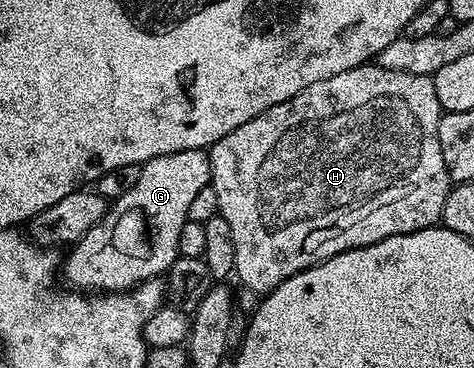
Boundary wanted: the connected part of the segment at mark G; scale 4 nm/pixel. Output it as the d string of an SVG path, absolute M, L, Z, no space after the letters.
M185 150L184 152L168 152L168 156L156 156L152 160L141 163L142 171L140 172L140 180L136 180L134 187L128 192L124 192L124 196L113 199L109 203L104 220L100 220L100 224L96 224L92 229L84 235L79 242L74 243L69 247L68 253L70 254L60 266L60 274L64 279L66 277L65 285L73 288L79 292L105 292L107 294L121 294L123 290L132 290L134 287L140 285L141 282L147 282L150 278L158 278L165 275L170 269L170 265L173 264L177 258L178 253L178 241L180 240L180 228L184 228L184 224L188 221L189 209L191 207L192 200L195 199L196 194L200 192L202 188L210 185L210 156L206 150Z

